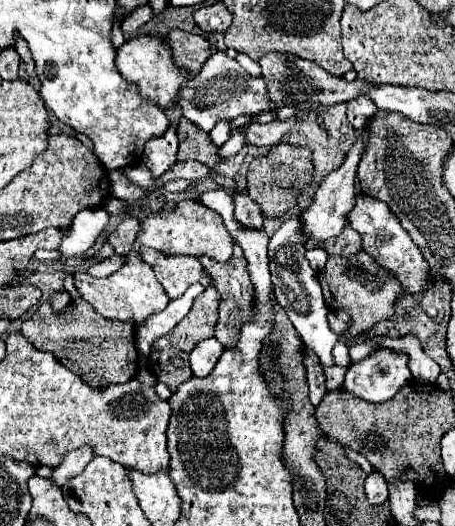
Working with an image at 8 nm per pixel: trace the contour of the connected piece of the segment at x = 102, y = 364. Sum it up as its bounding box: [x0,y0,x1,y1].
[20,300,138,388]

